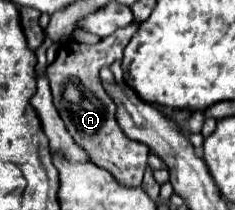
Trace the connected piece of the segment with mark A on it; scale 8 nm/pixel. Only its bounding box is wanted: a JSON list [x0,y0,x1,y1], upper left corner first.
[48,19,148,187]

